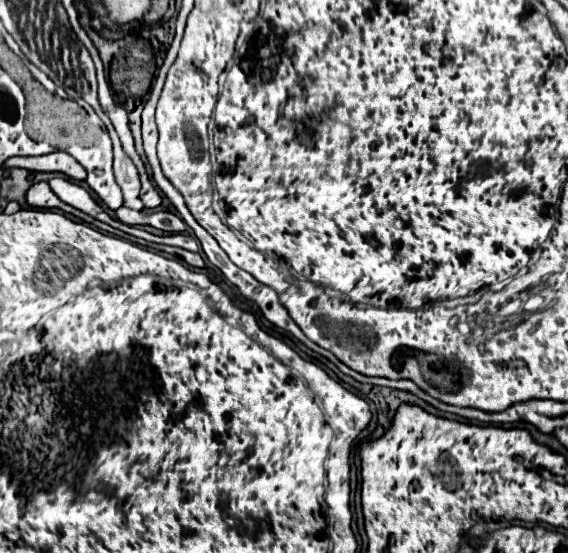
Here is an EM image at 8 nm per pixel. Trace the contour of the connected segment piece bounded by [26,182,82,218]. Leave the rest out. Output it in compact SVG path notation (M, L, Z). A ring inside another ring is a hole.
M36 182L36 184L32 184L32 186L28 188L28 192L26 192L26 200L28 200L28 204L30 204L32 208L58 208L58 210L62 210L62 212L66 212L66 214L76 216L76 218L82 214L80 210L64 204L64 202L50 190L48 182Z

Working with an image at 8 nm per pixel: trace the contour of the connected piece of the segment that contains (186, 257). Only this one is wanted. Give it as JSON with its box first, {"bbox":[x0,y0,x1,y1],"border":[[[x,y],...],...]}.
{"bbox":[176,250,204,268],"border":[[[176,250],[176,256],[182,258],[188,266],[194,266],[194,268],[202,268],[204,266],[204,260],[200,254],[194,254],[194,252],[188,252],[188,250]]]}

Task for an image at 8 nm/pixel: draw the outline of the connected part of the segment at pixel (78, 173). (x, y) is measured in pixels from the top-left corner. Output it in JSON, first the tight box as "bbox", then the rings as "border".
{"bbox":[4,152,86,180],"border":[[[52,152],[44,156],[14,156],[4,162],[6,168],[26,168],[30,172],[62,172],[72,180],[84,180],[86,170],[66,152]]]}

